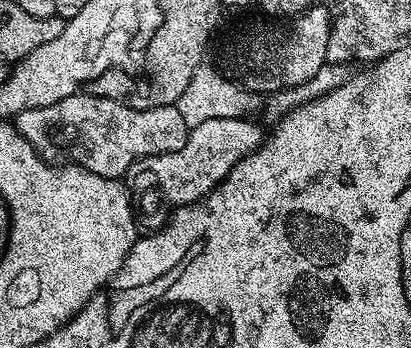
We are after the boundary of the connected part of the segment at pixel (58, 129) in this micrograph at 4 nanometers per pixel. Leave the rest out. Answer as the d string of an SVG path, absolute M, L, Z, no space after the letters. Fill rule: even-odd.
M85 92L56 100L56 104L48 104L48 108L25 110L16 119L17 133L26 139L42 161L71 162L88 172L96 172L96 176L117 179L129 175L141 158L184 148L184 140L188 140L191 129L184 124L184 116L180 116L177 105L141 110Z

